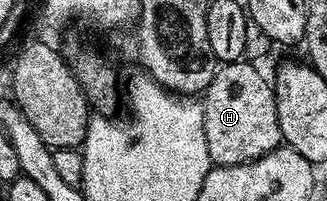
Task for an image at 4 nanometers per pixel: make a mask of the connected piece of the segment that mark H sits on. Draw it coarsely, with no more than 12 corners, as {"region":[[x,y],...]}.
{"region":[[243,58],[202,93],[213,165],[281,147],[273,85]]}

